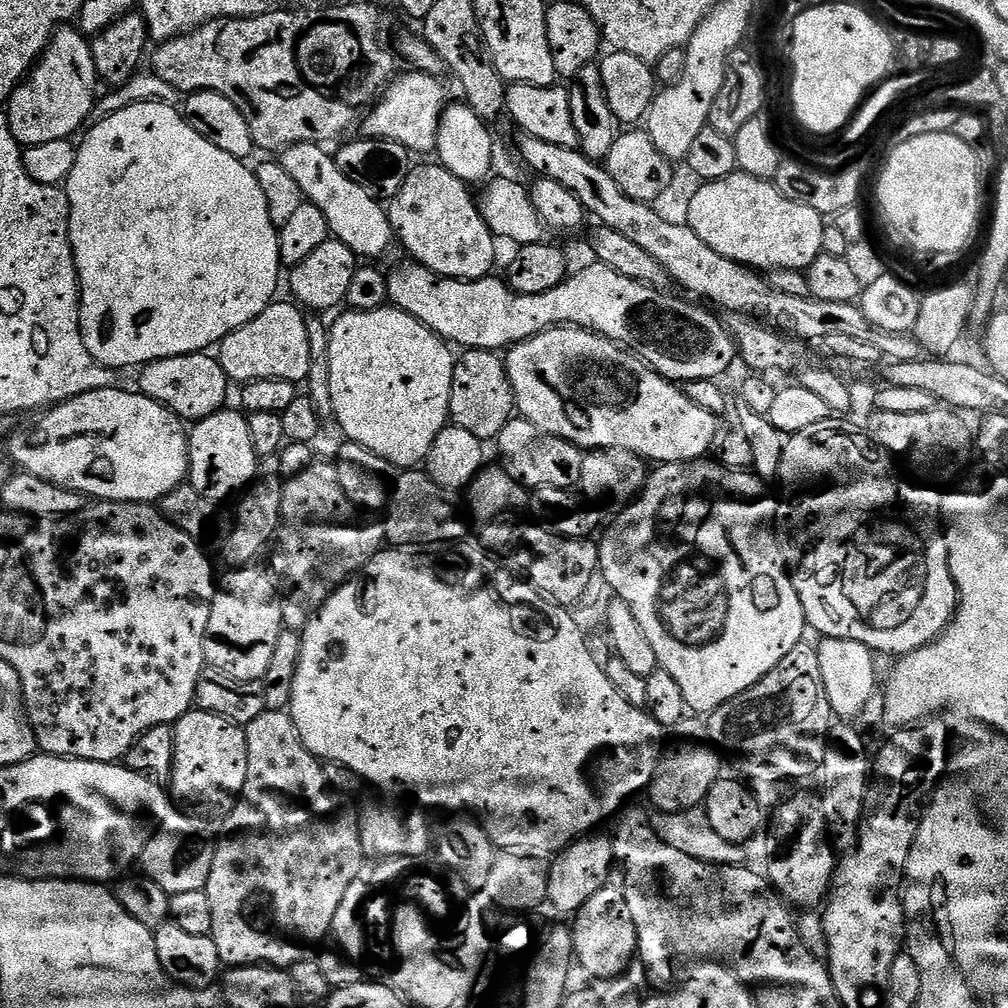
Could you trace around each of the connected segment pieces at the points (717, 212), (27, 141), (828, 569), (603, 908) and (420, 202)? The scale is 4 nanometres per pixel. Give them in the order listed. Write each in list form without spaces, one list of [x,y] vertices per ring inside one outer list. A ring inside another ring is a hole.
[[[737,170],[721,180],[709,180],[701,183],[699,187],[700,189],[693,194],[692,201],[688,204],[686,223],[688,227],[694,230],[694,234],[698,234],[698,238],[702,238],[702,242],[706,242],[706,246],[710,246],[710,250],[718,250],[718,254],[730,258],[736,264],[745,265],[753,270],[771,270],[773,268],[799,268],[801,270],[807,270],[814,262],[814,258],[818,258],[821,252],[824,251],[822,234],[826,227],[825,217],[820,216],[818,210],[810,210],[810,206],[802,206],[802,202],[790,202],[790,198],[786,198],[776,189],[773,181],[754,178],[750,174]]]
[[[76,26],[57,28],[38,63],[8,99],[6,115],[14,138],[22,146],[31,146],[75,137],[75,132],[85,127],[88,115],[93,115],[98,99],[96,84],[89,37]]]
[[[829,418],[822,422],[814,422],[814,426],[806,426],[806,430],[793,432],[785,439],[778,477],[778,484],[784,487],[784,501],[781,499],[776,505],[774,531],[784,559],[783,567],[788,573],[790,587],[796,591],[796,598],[804,611],[807,627],[811,631],[813,628],[814,631],[820,632],[821,637],[853,639],[854,642],[864,643],[876,654],[885,652],[886,655],[892,656],[891,658],[899,658],[936,640],[947,628],[956,613],[958,603],[956,583],[948,565],[948,542],[942,531],[941,493],[935,492],[932,488],[923,488],[922,485],[900,476],[899,470],[892,465],[893,457],[885,452],[863,427],[861,428],[851,424],[848,418]]]
[[[605,886],[575,913],[576,924],[571,925],[572,941],[576,947],[574,960],[599,982],[613,980],[629,971],[632,960],[637,959],[636,927],[634,918],[630,918],[630,906],[626,906],[623,887]]]
[[[439,162],[417,163],[402,190],[387,201],[388,221],[395,239],[404,243],[415,263],[451,280],[481,280],[496,264],[497,237],[486,226],[469,185]]]

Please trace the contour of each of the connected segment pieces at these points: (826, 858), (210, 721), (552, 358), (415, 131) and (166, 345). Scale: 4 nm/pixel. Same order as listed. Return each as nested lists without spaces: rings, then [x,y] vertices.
[[[800,792],[797,796],[789,795],[787,798],[784,798],[780,801],[780,804],[777,805],[775,808],[771,809],[770,812],[770,819],[767,821],[766,824],[766,836],[768,832],[768,872],[766,871],[767,879],[770,881],[773,888],[776,889],[777,892],[780,893],[781,897],[793,909],[796,910],[816,910],[821,907],[827,901],[828,892],[832,888],[832,875],[835,874],[837,867],[838,867],[838,856],[837,853],[834,851],[832,846],[832,841],[828,834],[828,823],[826,822],[826,818],[822,814],[822,810],[820,809],[820,801],[817,799],[815,795],[812,796],[808,792]]]
[[[193,710],[176,721],[172,728],[172,737],[174,738],[174,758],[170,792],[175,799],[177,796],[188,804],[216,808],[219,804],[227,805],[233,798],[239,797],[246,782],[246,762],[248,761],[248,747],[244,728],[241,725],[235,720],[228,720],[225,716],[219,716],[213,712]]]
[[[575,326],[547,328],[544,332],[538,333],[537,336],[531,336],[528,340],[521,341],[520,344],[513,344],[511,348],[507,349],[504,369],[508,371],[512,393],[516,399],[516,412],[523,419],[529,420],[534,426],[538,426],[538,430],[546,430],[546,434],[554,434],[558,438],[569,440],[571,444],[576,445],[581,450],[621,448],[627,452],[634,453],[635,456],[639,456],[645,461],[656,460],[655,463],[657,465],[686,464],[707,457],[711,453],[714,438],[722,430],[721,421],[717,416],[710,410],[702,410],[702,406],[694,406],[694,402],[690,402],[690,398],[685,394],[683,387],[679,383],[670,381],[665,376],[659,376],[635,352],[628,351],[623,344],[615,344],[613,340],[608,340],[605,336],[598,335],[591,328],[578,328]]]
[[[408,70],[405,76],[397,75],[363,117],[363,135],[373,140],[393,140],[412,154],[431,153],[436,147],[436,84],[437,77],[428,76],[425,72]]]
[[[158,102],[131,104],[126,106],[126,110],[118,110],[109,116],[99,117],[95,122],[97,124],[92,129],[89,127],[83,133],[83,136],[85,135],[84,141],[79,141],[76,157],[74,158],[74,170],[70,170],[66,181],[66,191],[68,193],[68,237],[70,238],[70,246],[72,247],[74,262],[76,263],[76,277],[80,279],[80,333],[82,334],[82,342],[86,342],[86,350],[90,350],[93,358],[103,367],[121,370],[120,368],[134,367],[133,369],[135,369],[137,366],[152,364],[155,360],[161,360],[162,358],[174,358],[175,356],[185,356],[191,352],[203,352],[211,349],[211,344],[212,347],[219,345],[220,341],[226,339],[234,330],[246,326],[246,322],[258,318],[258,314],[262,314],[262,310],[270,307],[277,299],[276,287],[279,284],[281,287],[282,284],[282,265],[280,263],[280,251],[278,250],[280,233],[270,222],[270,210],[266,210],[266,194],[262,194],[262,186],[258,186],[258,178],[255,171],[251,167],[247,168],[249,165],[245,161],[226,154],[226,150],[218,150],[218,146],[214,146],[214,142],[206,142],[206,138],[202,138],[202,134],[198,134],[198,130],[194,130],[194,126],[190,126],[184,121],[181,109],[171,104],[159,104]]]

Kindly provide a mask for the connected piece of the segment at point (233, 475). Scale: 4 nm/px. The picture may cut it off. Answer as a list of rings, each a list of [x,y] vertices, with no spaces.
[[[221,410],[210,414],[205,420],[197,420],[188,432],[188,480],[192,488],[198,490],[206,498],[217,502],[225,502],[233,496],[239,497],[256,477],[258,457],[254,450],[254,442],[250,442],[250,426],[248,416],[243,411],[228,412]]]

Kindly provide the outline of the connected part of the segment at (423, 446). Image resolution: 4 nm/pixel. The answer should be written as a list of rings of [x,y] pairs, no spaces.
[[[385,306],[373,312],[348,310],[345,313],[331,321],[328,329],[330,409],[351,443],[366,446],[366,450],[386,458],[400,470],[423,465],[430,446],[434,446],[434,438],[450,424],[448,411],[456,365],[453,349],[422,322],[399,308]]]

